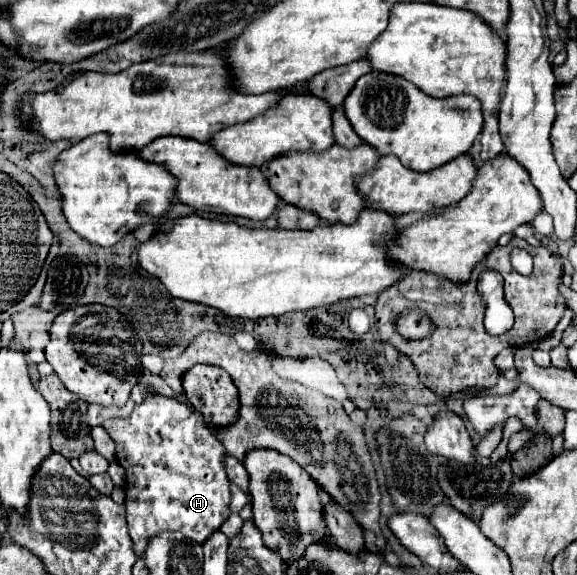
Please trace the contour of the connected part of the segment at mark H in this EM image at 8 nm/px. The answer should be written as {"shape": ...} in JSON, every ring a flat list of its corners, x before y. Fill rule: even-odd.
{"shape":[[162,395,146,397,144,403,134,407,128,419,108,419,102,427,116,443,116,459,126,469,126,515,136,557,144,557,150,537,162,531,180,531,202,545,230,517,230,481,224,469,226,449,186,403]]}

